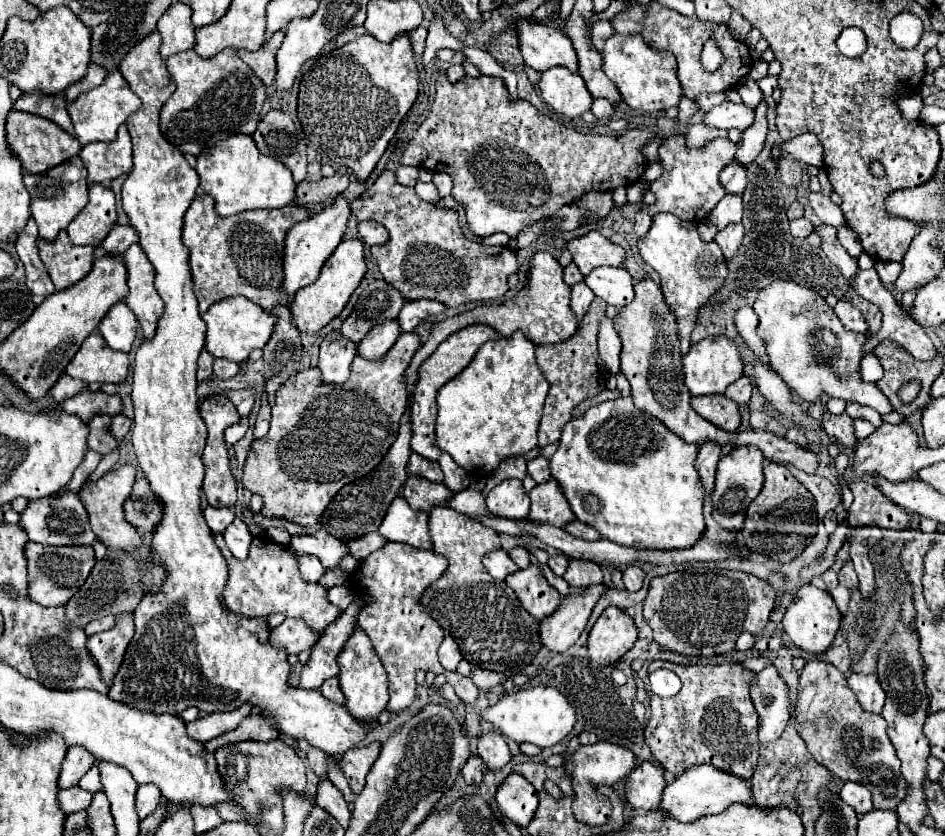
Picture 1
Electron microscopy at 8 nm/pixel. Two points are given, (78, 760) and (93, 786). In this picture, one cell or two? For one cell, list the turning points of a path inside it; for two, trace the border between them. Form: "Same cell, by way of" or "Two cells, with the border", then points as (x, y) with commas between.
Two cells, with the border (78, 785), (80, 783), (80, 780), (84, 777), (84, 774), (86, 774), (86, 772), (88, 772), (88, 770), (92, 767), (92, 764), (96, 763)

